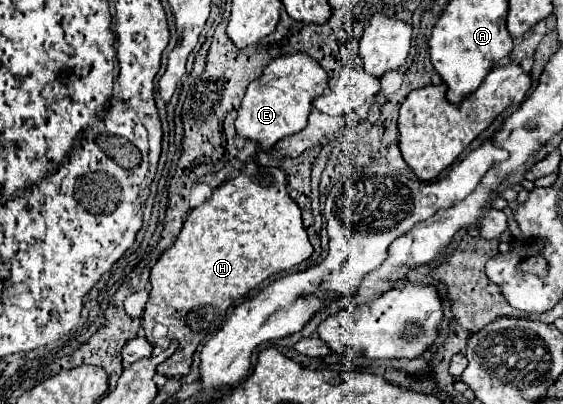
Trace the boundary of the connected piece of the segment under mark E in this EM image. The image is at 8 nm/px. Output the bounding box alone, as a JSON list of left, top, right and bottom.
[235,53,329,151]

